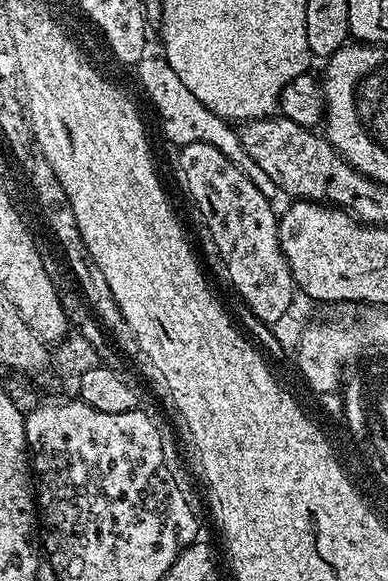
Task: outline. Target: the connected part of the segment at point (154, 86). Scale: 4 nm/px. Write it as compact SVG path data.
M145 55L137 61L134 69L136 69L136 75L147 97L160 117L165 137L174 143L173 146L179 147L194 142L208 142L226 155L231 162L235 163L247 175L247 178L254 183L254 187L258 187L262 195L266 195L268 200L275 200L279 196L279 189L270 175L266 174L266 171L259 167L250 155L247 155L246 149L242 147L237 130L224 118L214 115L200 99L195 98L187 90L186 83L175 74L174 69L170 67L163 56L151 57L151 55Z

